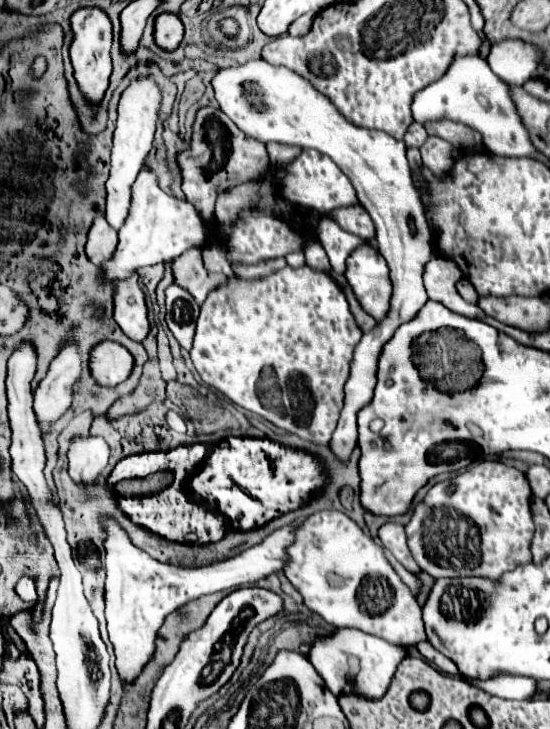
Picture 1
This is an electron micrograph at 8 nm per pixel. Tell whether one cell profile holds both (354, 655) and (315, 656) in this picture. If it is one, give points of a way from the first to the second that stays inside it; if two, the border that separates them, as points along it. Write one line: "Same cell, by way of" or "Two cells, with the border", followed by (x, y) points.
Same cell, by way of (344, 646)

